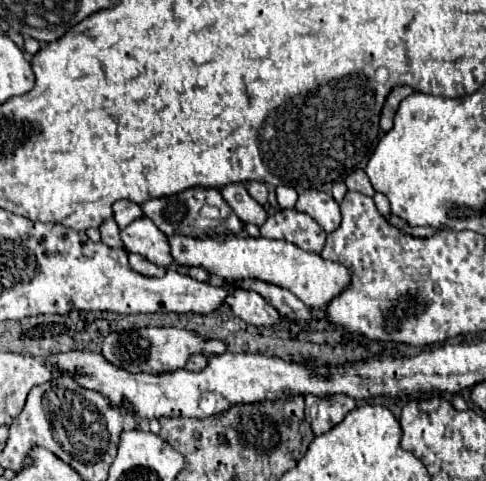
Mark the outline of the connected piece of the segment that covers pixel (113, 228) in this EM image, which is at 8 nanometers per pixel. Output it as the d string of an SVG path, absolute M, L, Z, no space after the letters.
M104 220L100 224L100 238L104 244L108 244L112 248L122 248L122 240L118 236L118 226L114 220Z

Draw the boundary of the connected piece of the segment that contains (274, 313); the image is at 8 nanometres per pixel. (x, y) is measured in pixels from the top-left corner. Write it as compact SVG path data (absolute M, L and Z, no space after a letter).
M226 282L226 286L232 290L232 294L226 298L228 306L246 324L252 324L252 326L274 326L274 324L278 324L282 320L280 312L272 304L268 304L260 294L250 292L250 290L240 290L240 288L234 290L230 286L230 282Z

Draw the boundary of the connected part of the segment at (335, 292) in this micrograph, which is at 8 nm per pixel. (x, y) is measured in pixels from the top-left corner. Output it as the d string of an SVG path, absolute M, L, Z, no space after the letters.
M168 236L172 262L176 266L200 266L210 274L222 280L246 280L256 278L296 294L308 308L324 312L334 300L350 286L350 270L338 262L324 260L320 254L298 248L286 240L268 240L268 238L188 238L188 236Z

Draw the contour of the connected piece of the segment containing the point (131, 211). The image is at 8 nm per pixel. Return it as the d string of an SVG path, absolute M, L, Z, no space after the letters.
M118 200L118 202L114 202L112 210L114 210L114 220L118 222L120 228L126 228L132 220L136 220L136 218L142 216L140 206L134 204L134 202L130 202L130 200Z

